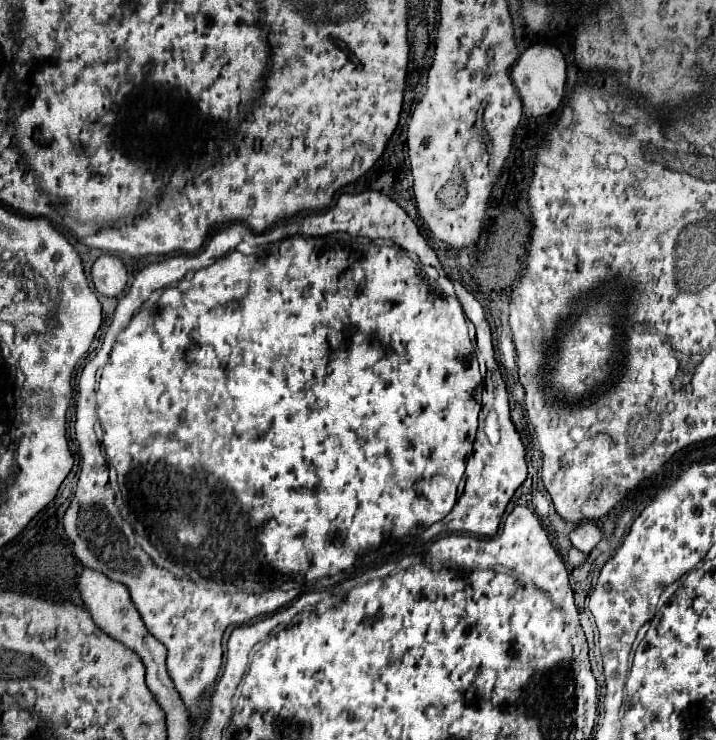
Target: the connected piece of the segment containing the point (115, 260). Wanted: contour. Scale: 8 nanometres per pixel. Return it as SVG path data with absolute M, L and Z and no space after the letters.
M99 255L91 269L93 285L101 295L119 297L127 285L127 269L123 261L115 255Z

